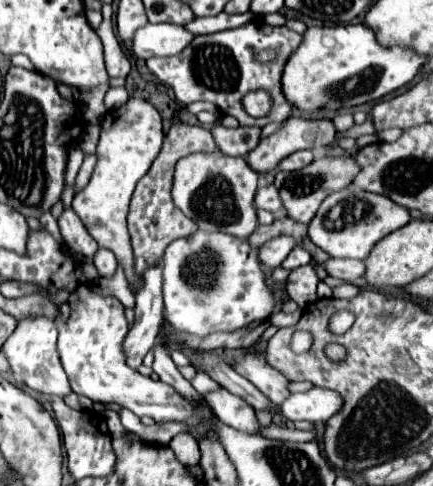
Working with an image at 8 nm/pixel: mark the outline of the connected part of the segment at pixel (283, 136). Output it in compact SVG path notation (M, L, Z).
M289 118L279 132L263 138L259 146L247 154L247 164L257 174L271 172L293 152L333 144L335 134L337 130L331 120Z

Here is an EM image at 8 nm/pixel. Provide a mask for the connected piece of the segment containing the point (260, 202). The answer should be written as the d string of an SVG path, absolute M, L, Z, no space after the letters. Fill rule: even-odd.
M265 184L265 186L257 188L255 208L263 208L263 210L269 210L269 212L277 212L277 210L283 208L279 192L277 192L277 188L273 184Z

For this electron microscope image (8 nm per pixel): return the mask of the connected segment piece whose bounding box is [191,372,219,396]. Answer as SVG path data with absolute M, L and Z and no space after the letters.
M197 372L197 376L191 380L191 386L193 386L201 396L205 396L207 392L213 392L215 388L219 388L219 384L213 382L205 372Z

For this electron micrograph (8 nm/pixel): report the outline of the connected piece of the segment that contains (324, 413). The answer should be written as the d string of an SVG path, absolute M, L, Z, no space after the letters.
M313 388L303 394L291 394L283 404L281 412L287 420L309 420L325 424L339 408L343 406L343 398L337 392L325 388Z

